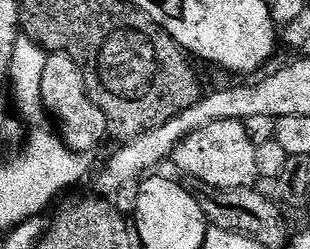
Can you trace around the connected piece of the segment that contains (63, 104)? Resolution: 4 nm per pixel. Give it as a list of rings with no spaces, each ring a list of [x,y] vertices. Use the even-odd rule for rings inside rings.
[[[49,53],[46,72],[42,75],[42,95],[45,109],[58,122],[58,132],[65,145],[76,153],[93,152],[97,148],[95,145],[109,136],[106,115],[92,102],[84,82],[84,72],[74,59],[70,59],[70,55]]]

